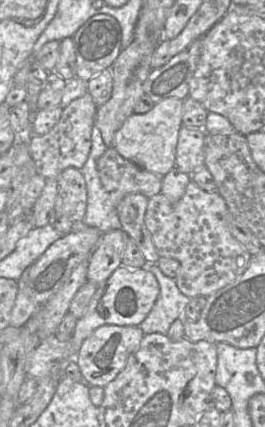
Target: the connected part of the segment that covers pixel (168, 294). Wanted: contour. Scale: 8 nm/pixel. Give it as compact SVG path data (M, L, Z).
M147 263L144 268L155 275L160 293L152 309L138 326L144 334L166 334L170 325L180 318L191 298L185 296L175 279L165 275L156 263Z

